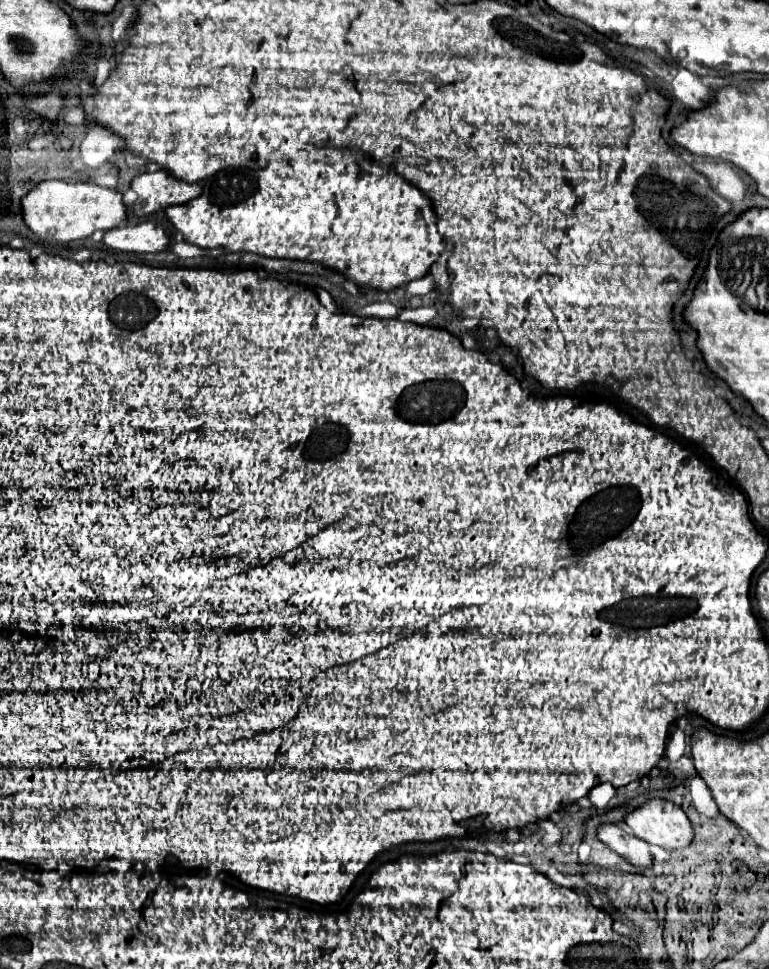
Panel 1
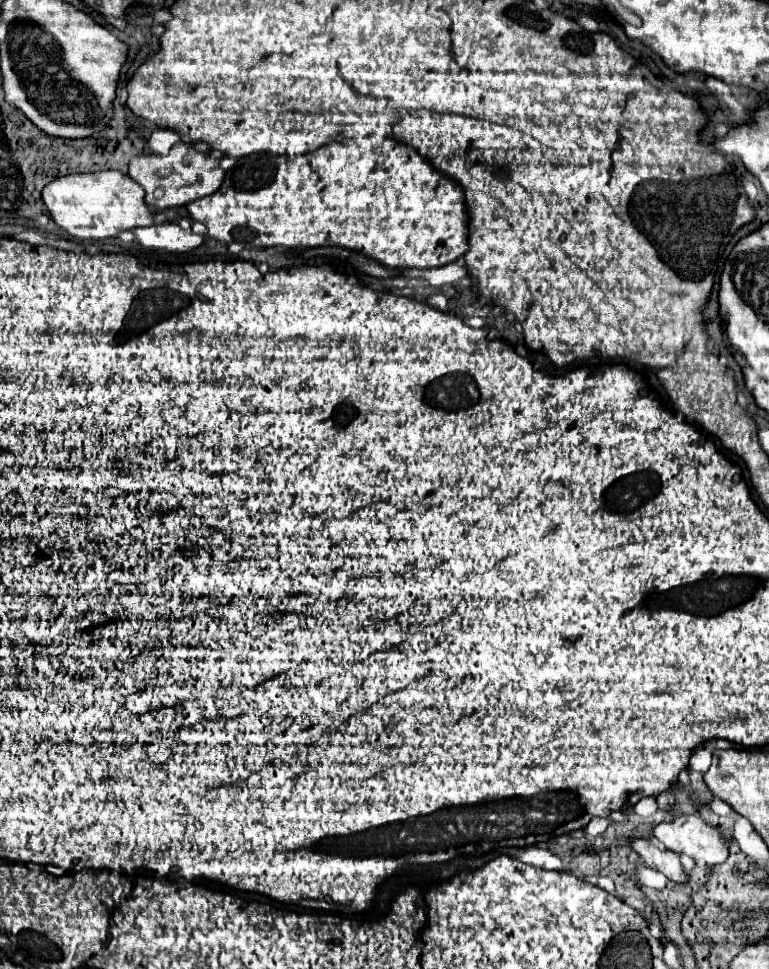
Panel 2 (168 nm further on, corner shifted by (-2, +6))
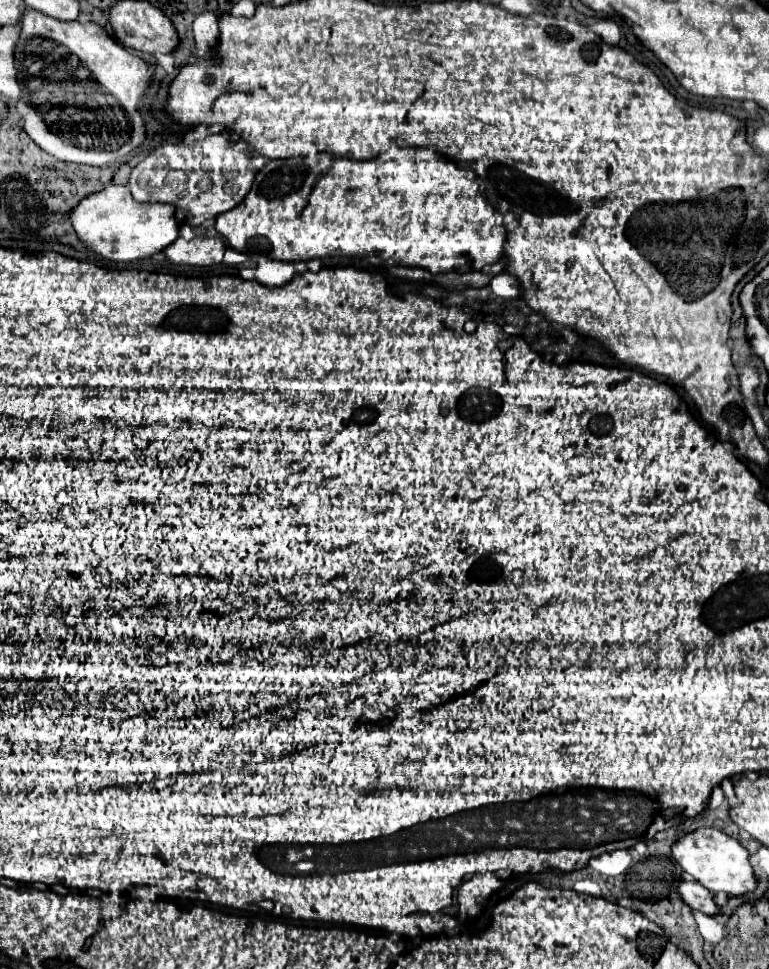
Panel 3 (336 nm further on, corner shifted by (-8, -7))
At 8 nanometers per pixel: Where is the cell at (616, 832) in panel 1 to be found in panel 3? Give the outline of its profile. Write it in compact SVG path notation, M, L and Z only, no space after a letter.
M678 880L676 892L692 910L698 910L704 914L716 914L718 912L718 906L712 900L712 892L694 880Z

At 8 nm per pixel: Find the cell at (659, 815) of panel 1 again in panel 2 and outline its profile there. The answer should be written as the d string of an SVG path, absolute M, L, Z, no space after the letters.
M682 815L654 827L654 837L670 851L690 855L706 865L720 865L728 857L728 843L720 831L698 815Z

